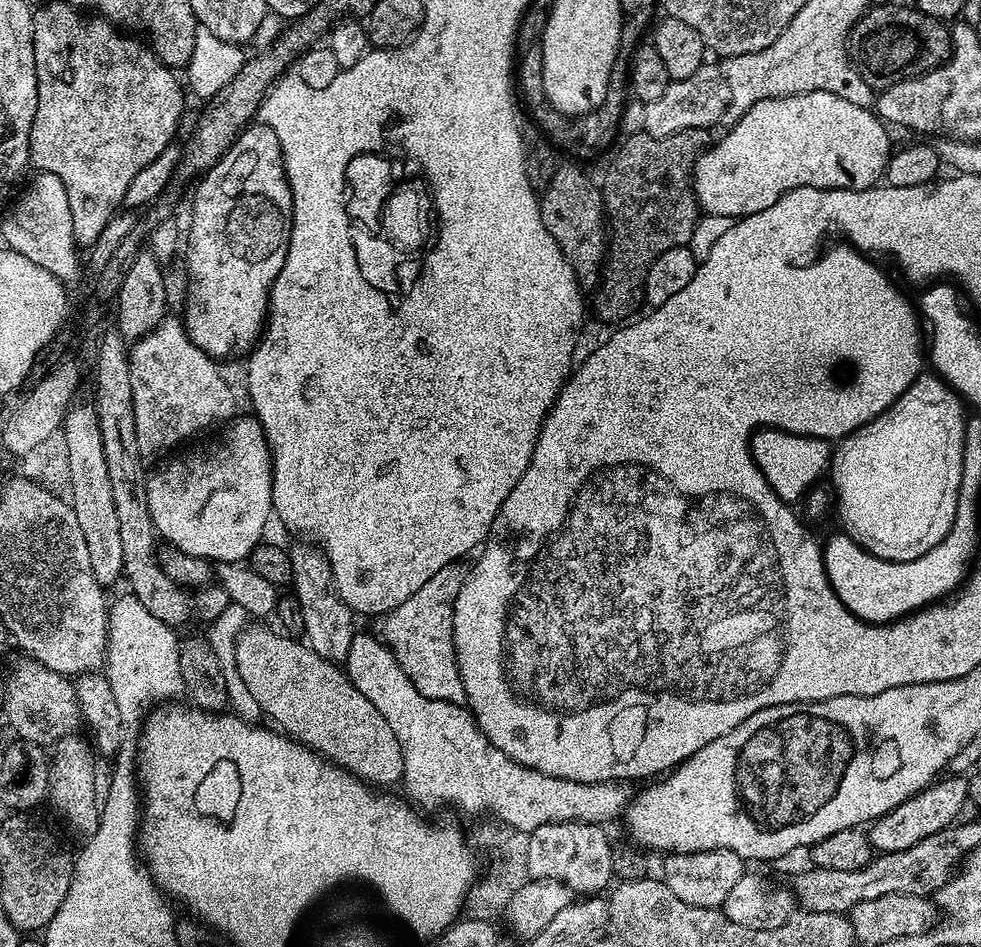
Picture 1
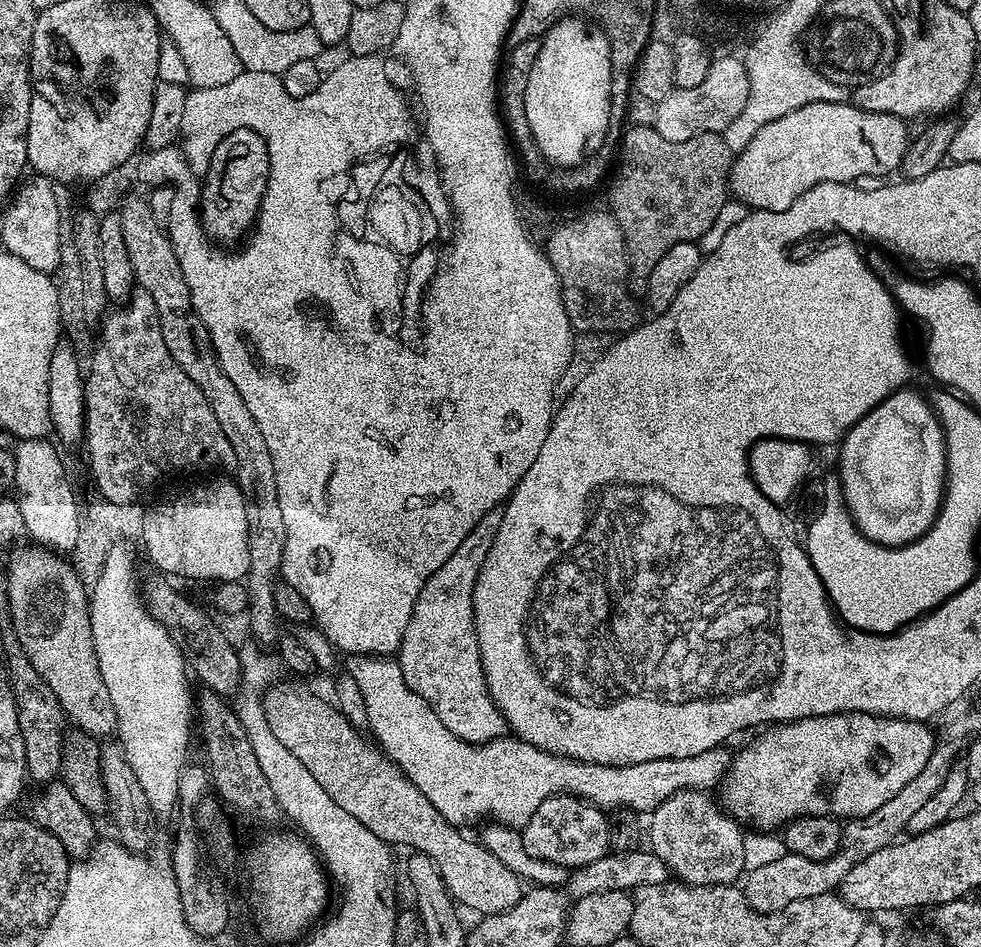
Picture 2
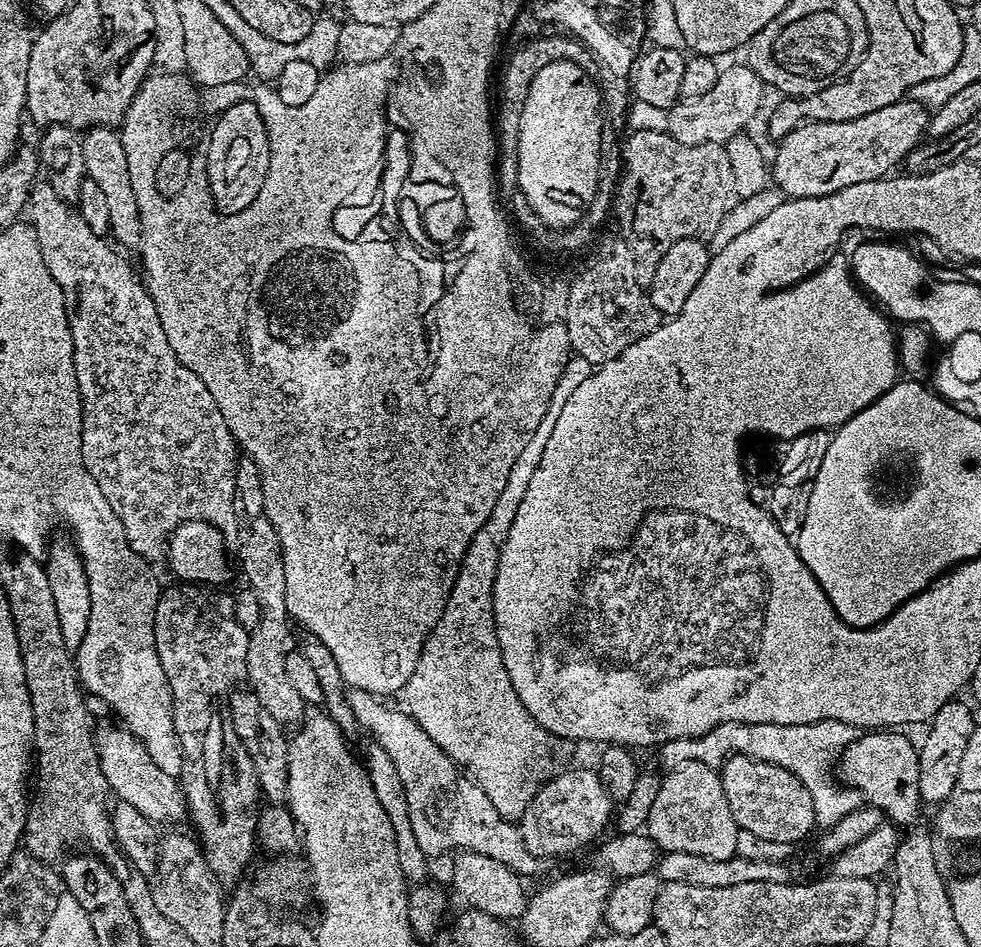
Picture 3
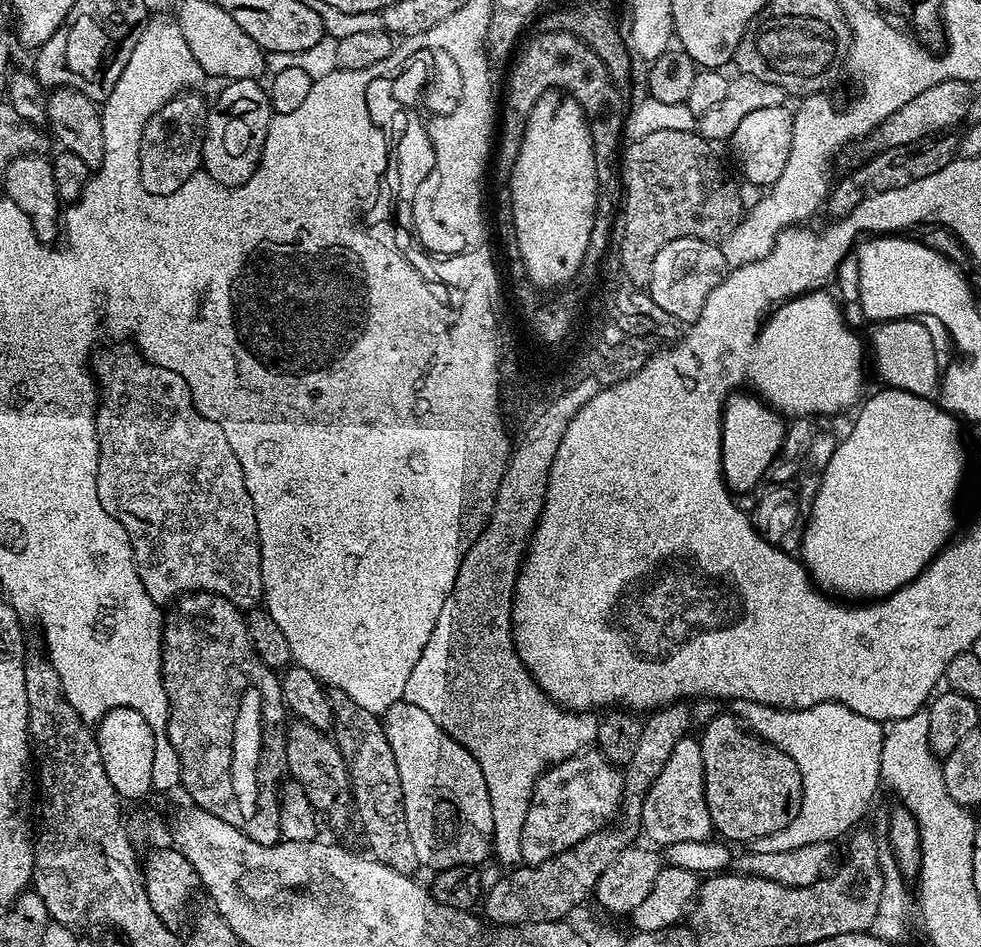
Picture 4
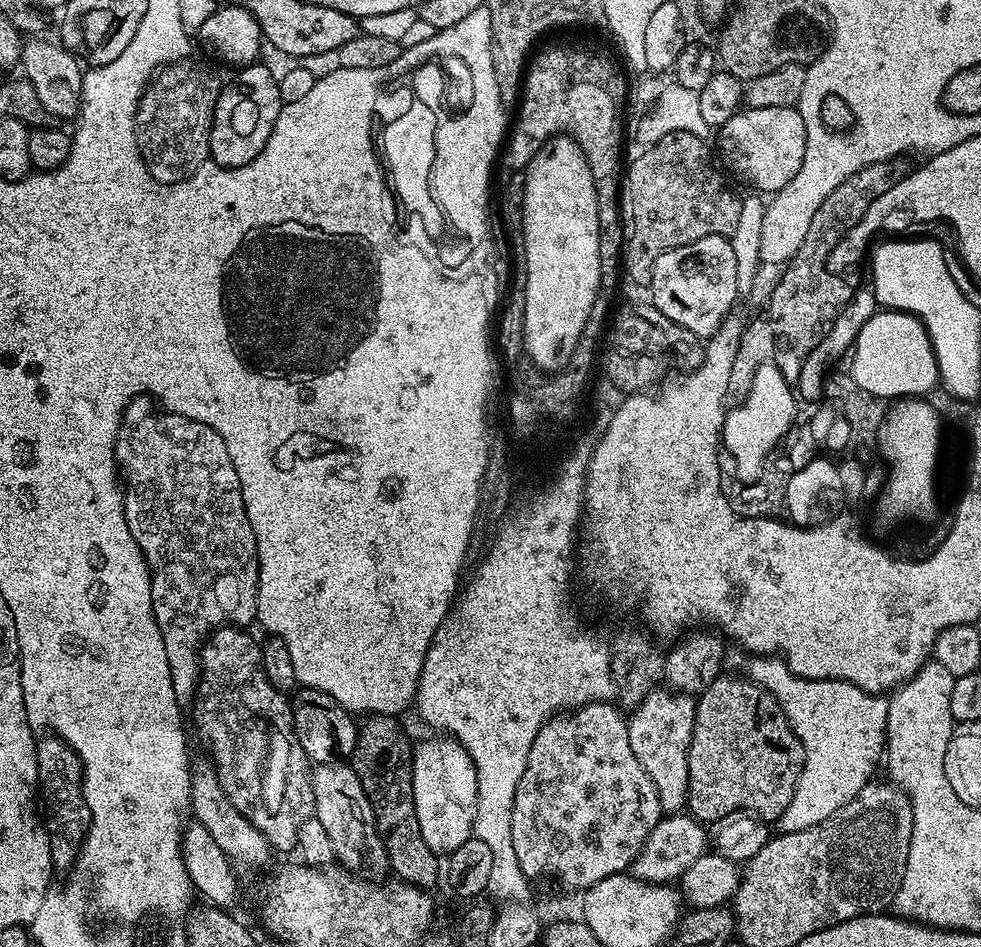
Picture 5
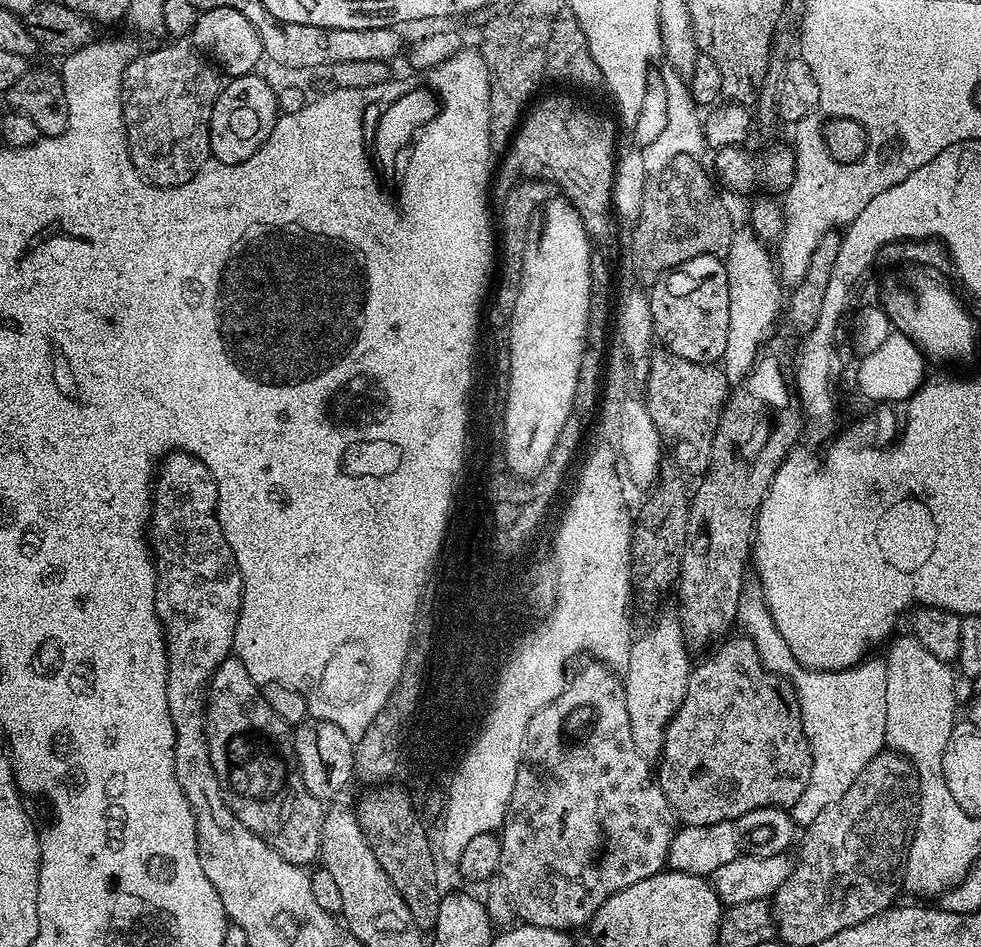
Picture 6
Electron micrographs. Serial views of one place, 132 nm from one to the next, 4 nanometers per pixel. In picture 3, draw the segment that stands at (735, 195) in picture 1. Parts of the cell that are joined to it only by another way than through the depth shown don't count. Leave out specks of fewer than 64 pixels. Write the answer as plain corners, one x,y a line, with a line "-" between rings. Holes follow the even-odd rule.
905,98
898,102
890,102
890,106
882,106
882,110
862,114
862,118
854,118
850,122
814,120
800,123
778,140
776,157
771,157
770,160
771,179
788,198
825,196
838,190
846,190
846,186
854,186
858,182
885,179
903,165
904,159
915,148
920,147
928,130
929,115
929,109
919,100

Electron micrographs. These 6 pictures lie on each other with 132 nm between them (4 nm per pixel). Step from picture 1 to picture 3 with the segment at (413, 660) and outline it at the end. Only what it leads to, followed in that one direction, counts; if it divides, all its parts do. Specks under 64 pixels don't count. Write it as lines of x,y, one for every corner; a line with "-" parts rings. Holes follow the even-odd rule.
576,360
576,364
565,364
565,368
562,370
562,378
558,378
559,388
556,388
556,393
549,398
546,414
540,416
538,430
534,430
534,434
530,434
530,438
524,441
522,454
518,454
514,458
514,467
506,471
506,486
500,488
497,500
492,503
490,518
486,518
482,522
482,526
470,538
470,546
462,558
460,569
458,570
458,578
454,578
454,586
450,590
446,606
442,610
438,622
433,626
432,633
426,638
426,642
422,646
422,654
418,658
418,666
414,666
414,674
410,674
410,678
404,683
402,689
402,697
404,696
402,704
408,715
414,718
414,722
418,722
418,726
422,726
422,730
426,730
426,734
430,734
430,738
434,738
434,742
456,763
457,768
463,770
476,781
476,785
483,790
486,798
490,798
490,802
494,802
494,810
498,810
498,814
502,814
502,818
513,822
520,821
522,814
526,814
526,806
530,806
534,794
538,794
538,790
542,785
569,767
570,761
568,759
572,756
573,745
569,741
563,740
560,736
550,734
542,726
538,726
538,722
534,722
530,718
526,706
522,706
522,700
518,698
518,694
514,691
514,684
510,682
510,674
506,674
506,662
502,662
502,650
498,646
498,634
496,633
496,623
494,622
494,602
492,601
494,578
498,570
500,546
510,530
510,522
514,522
514,514
518,514
518,502
522,502
522,494
526,494
526,486
530,486
530,478
534,475
534,470
538,470
538,461
542,458
542,450
546,450
546,442
550,439
550,434
554,430
554,422
558,418
558,413
561,412
562,406
566,406
568,392
572,392
572,388
576,388
576,384
580,384
580,380
584,380
584,376
588,376
588,364
584,364
584,360

